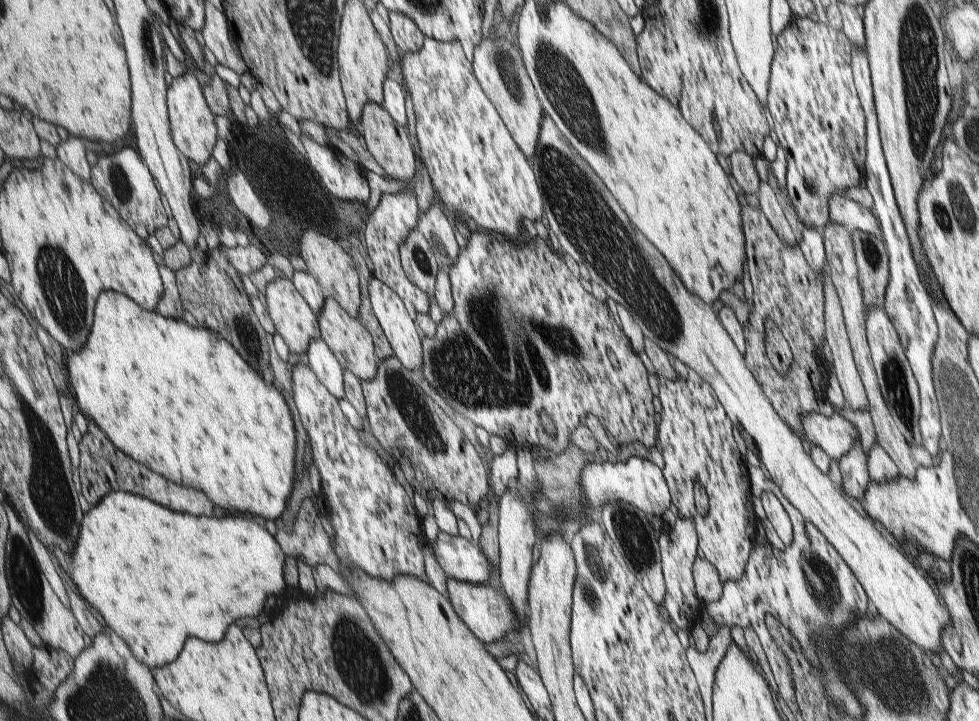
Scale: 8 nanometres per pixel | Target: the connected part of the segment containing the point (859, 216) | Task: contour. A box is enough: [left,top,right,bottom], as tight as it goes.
[830,193,883,238]

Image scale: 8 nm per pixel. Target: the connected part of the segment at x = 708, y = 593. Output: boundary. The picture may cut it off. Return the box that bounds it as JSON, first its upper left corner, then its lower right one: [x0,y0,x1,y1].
[692,554,722,608]

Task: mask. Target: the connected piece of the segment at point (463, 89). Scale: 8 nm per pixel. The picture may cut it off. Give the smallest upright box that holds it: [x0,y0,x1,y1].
[400,36,542,240]

